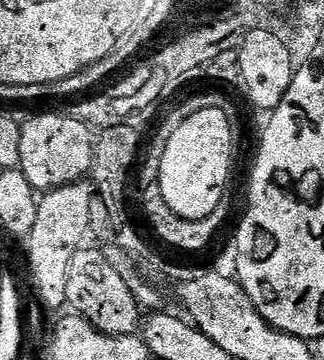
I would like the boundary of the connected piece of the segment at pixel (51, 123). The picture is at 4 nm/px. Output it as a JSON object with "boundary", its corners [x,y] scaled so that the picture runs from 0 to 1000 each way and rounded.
{"boundary":[[[123,311],[114,328],[77,336],[68,347],[68,444],[59,469],[93,500],[93,511],[114,533],[173,528],[182,517],[210,517],[222,506],[244,506],[281,475],[290,439],[290,372],[275,342],[228,333],[219,314],[160,317],[173,311]]]}

